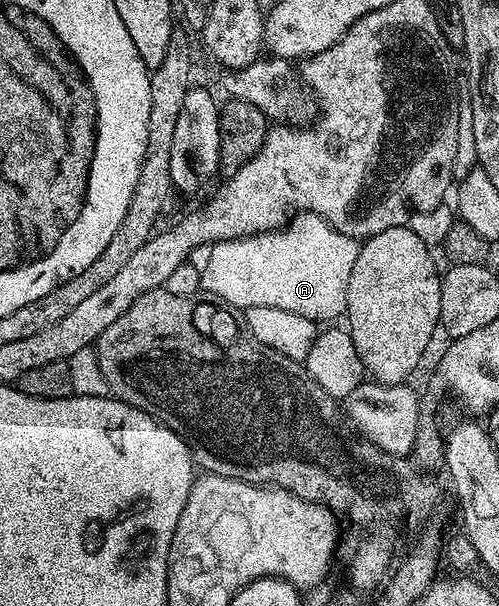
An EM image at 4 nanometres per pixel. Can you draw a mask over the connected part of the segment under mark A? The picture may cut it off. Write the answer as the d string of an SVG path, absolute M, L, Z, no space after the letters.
M324 222L321 227L320 237L311 235L305 231L301 235L301 231L294 225L286 226L279 231L268 231L266 235L251 235L248 239L232 239L227 243L214 243L208 248L209 256L205 259L205 268L200 268L199 283L210 291L214 300L220 301L222 304L228 305L233 309L244 309L247 307L266 307L267 309L285 309L287 313L299 313L299 317L307 317L314 321L322 321L321 319L333 319L329 321L337 321L346 314L345 302L347 301L347 285L351 278L351 271L355 266L357 252L359 250L358 240L347 237L343 233L339 233L329 223Z

